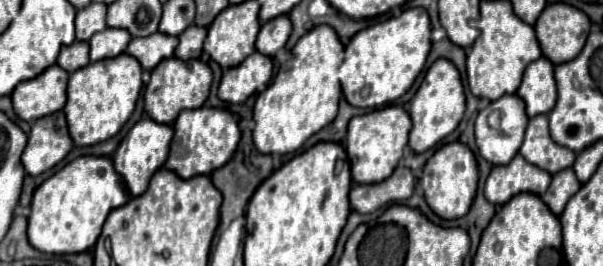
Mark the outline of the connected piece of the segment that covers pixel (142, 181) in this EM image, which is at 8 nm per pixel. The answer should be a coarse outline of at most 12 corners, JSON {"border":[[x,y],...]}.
{"border":[[139,120],[111,156],[141,196],[165,164],[173,128]]}

